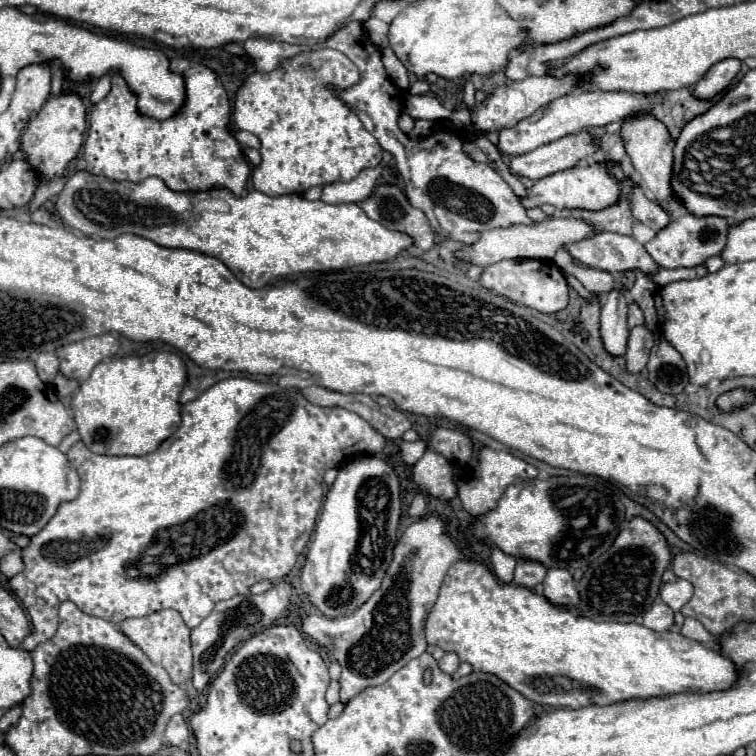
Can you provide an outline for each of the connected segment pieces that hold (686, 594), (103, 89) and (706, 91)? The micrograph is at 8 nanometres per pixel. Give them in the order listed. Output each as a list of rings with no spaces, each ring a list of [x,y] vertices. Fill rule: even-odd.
[[[677,580],[673,584],[663,584],[659,596],[673,610],[681,610],[683,604],[689,602],[689,598],[693,596],[693,586],[687,580]]]
[[[105,74],[105,76],[97,82],[97,94],[93,94],[93,96],[91,96],[91,102],[93,102],[93,104],[97,104],[99,100],[103,100],[103,98],[109,94],[109,88],[111,88],[109,80],[111,80],[111,76],[109,76],[109,74]]]
[[[727,58],[717,62],[715,66],[711,66],[711,70],[695,84],[693,88],[693,96],[699,100],[711,100],[715,98],[719,92],[723,92],[731,80],[737,76],[737,72],[741,70],[741,62],[735,58]]]

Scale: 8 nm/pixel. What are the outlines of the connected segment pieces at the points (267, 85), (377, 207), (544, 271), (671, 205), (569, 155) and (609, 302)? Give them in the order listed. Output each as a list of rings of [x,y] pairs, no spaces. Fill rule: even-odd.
[[[319,48],[311,52],[287,58],[269,74],[251,72],[243,86],[237,90],[233,124],[239,130],[255,134],[261,142],[261,164],[253,168],[255,190],[267,196],[279,194],[303,194],[307,188],[323,186],[331,182],[353,180],[363,168],[373,168],[381,162],[383,148],[379,142],[363,128],[361,120],[345,106],[339,98],[341,90],[347,90],[359,82],[357,66],[339,50]]]
[[[379,186],[375,194],[359,202],[359,206],[371,220],[411,236],[413,246],[419,250],[431,250],[435,246],[435,232],[431,224],[427,228],[427,216],[413,208],[397,186]]]
[[[511,260],[511,262],[497,262],[493,266],[485,266],[481,274],[481,286],[511,298],[523,306],[535,308],[543,314],[555,314],[569,304],[569,286],[563,272],[555,266],[553,260]]]
[[[639,116],[623,122],[621,138],[625,140],[625,150],[633,162],[635,174],[639,175],[639,184],[647,198],[663,206],[665,212],[675,212],[681,208],[679,196],[671,190],[671,170],[673,170],[673,138],[663,122],[653,116]]]
[[[587,132],[575,136],[565,136],[551,144],[539,146],[527,154],[515,156],[509,160],[509,170],[515,176],[525,176],[529,180],[539,180],[555,172],[575,166],[581,158],[591,158],[597,150],[597,144]]]
[[[611,290],[601,308],[601,338],[609,354],[621,356],[627,348],[627,298],[623,290]]]

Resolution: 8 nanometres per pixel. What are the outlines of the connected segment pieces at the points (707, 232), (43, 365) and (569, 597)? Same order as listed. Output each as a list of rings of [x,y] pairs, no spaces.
[[[685,212],[683,216],[675,218],[671,224],[667,224],[653,240],[645,244],[645,250],[651,254],[651,258],[661,268],[683,268],[683,266],[699,266],[705,264],[707,258],[721,254],[721,250],[727,244],[727,230],[729,222],[719,216],[693,216],[691,212]]]
[[[43,352],[43,354],[39,354],[35,366],[37,366],[37,374],[39,374],[39,378],[43,378],[43,382],[51,384],[53,378],[57,376],[59,360],[57,360],[57,356],[55,356],[53,352]]]
[[[551,568],[545,576],[545,598],[551,604],[559,606],[577,606],[579,604],[579,592],[575,586],[575,580],[569,570]]]

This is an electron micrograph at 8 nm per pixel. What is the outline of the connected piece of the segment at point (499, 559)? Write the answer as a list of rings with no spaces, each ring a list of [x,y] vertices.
[[[493,548],[491,552],[491,564],[493,564],[493,572],[501,582],[511,582],[513,580],[513,570],[517,564],[517,558],[511,554],[501,552],[499,548]]]

